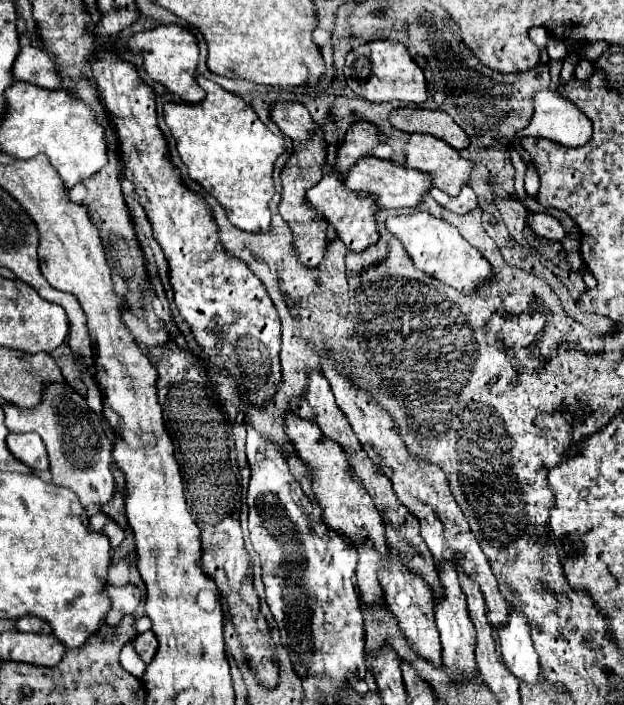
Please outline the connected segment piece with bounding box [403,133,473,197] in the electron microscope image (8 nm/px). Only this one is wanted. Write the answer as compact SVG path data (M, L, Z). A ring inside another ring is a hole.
M413 133L405 143L403 153L405 167L429 173L431 185L451 197L461 191L461 185L469 183L473 163L459 157L457 149L433 135Z

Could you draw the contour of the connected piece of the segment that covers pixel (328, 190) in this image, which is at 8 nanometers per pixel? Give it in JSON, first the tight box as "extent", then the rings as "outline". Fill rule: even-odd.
{"extent":[305,165,377,251],"outline":[[[335,165],[335,171],[333,173],[327,173],[323,175],[323,179],[311,187],[305,195],[309,207],[313,207],[315,211],[321,211],[321,215],[325,217],[325,221],[337,231],[337,237],[351,249],[351,251],[363,251],[367,249],[369,245],[377,243],[377,229],[375,229],[375,211],[377,211],[377,205],[375,205],[375,199],[373,195],[357,195],[357,193],[351,193],[351,191],[345,191],[343,183],[339,181],[339,173],[345,171],[347,165]]]}

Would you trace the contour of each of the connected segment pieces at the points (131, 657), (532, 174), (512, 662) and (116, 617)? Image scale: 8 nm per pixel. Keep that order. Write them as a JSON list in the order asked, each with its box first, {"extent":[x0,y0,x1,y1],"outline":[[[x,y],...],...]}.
[{"extent":[120,643,146,679],"outline":[[[131,643],[125,645],[121,650],[120,663],[126,671],[139,679],[146,669],[146,664],[139,657],[139,654],[135,651]]]},{"extent":[525,163,539,197],"outline":[[[533,163],[527,165],[527,175],[525,175],[525,191],[535,197],[539,191],[539,177],[537,177],[537,169]]]},{"extent":[499,609,541,685],"outline":[[[513,609],[509,611],[509,627],[499,635],[499,651],[509,673],[519,683],[535,685],[541,681],[539,657],[533,649],[525,615],[517,615]]]},{"extent":[105,585,141,627],"outline":[[[123,585],[123,587],[105,587],[109,599],[111,599],[111,609],[109,615],[105,617],[105,623],[115,627],[125,615],[135,613],[139,601],[141,601],[141,591],[135,585]]]}]

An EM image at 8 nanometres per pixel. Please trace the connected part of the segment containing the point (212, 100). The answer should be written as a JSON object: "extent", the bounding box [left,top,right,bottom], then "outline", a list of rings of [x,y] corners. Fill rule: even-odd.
{"extent":[163,81,285,233],"outline":[[[205,81],[205,91],[207,97],[201,103],[165,103],[163,107],[163,117],[169,127],[171,137],[175,139],[175,149],[181,157],[181,161],[187,167],[189,179],[197,181],[209,195],[213,195],[223,209],[227,211],[227,219],[249,233],[261,233],[269,229],[271,223],[271,213],[269,213],[269,199],[275,193],[271,173],[273,173],[273,163],[275,159],[285,153],[285,139],[273,135],[253,113],[245,101],[235,95],[225,91],[223,87],[213,85],[213,81]]]}

